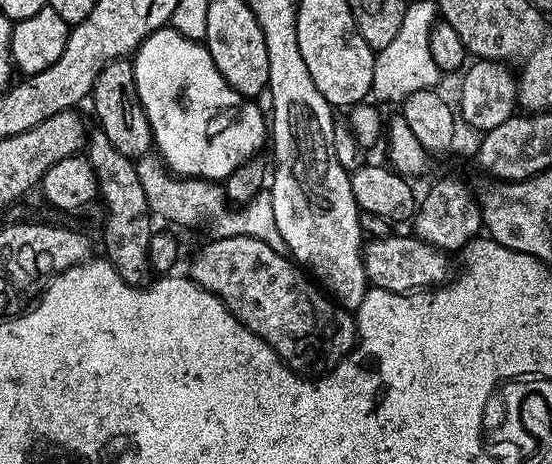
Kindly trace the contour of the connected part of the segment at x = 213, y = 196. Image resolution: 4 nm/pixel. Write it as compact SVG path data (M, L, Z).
M157 156L139 157L134 161L134 166L136 175L140 175L140 184L144 186L150 212L155 218L163 217L174 225L206 225L207 231L214 237L260 239L260 243L268 243L272 251L286 253L286 244L284 239L280 239L280 230L276 228L276 214L272 211L269 192L257 193L247 205L231 207L221 184L199 181L197 177L175 177Z

